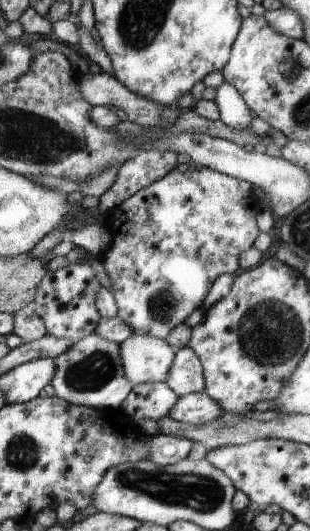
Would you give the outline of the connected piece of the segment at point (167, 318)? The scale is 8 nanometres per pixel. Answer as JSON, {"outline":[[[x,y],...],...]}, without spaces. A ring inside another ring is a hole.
{"outline":[[[193,166],[187,170],[187,172],[179,172],[179,170],[174,169],[164,178],[142,189],[139,193],[133,194],[119,207],[105,214],[103,226],[110,230],[112,234],[112,244],[105,253],[99,256],[99,259],[102,264],[105,265],[105,270],[111,279],[114,289],[112,294],[116,301],[118,318],[121,318],[127,325],[130,325],[134,334],[152,335],[159,339],[165,339],[174,328],[183,323],[183,320],[185,320],[195,308],[199,308],[199,306],[203,304],[207,297],[205,292],[209,292],[213,282],[215,282],[221,274],[233,274],[240,268],[240,255],[244,253],[245,250],[252,248],[255,240],[259,237],[257,214],[259,214],[259,210],[263,210],[263,208],[253,206],[253,204],[255,204],[255,198],[251,198],[251,196],[253,196],[253,194],[251,194],[251,184],[249,184],[249,182],[241,181],[240,179],[222,174],[218,171],[213,171],[206,167]]]}

